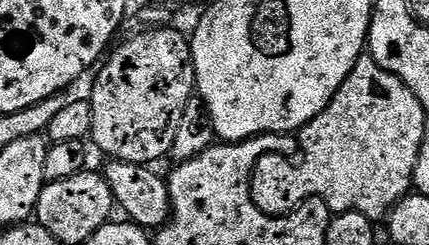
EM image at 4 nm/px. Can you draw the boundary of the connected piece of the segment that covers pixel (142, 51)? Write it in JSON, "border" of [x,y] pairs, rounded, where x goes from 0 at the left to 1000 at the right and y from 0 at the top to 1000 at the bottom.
{"border":[[[340,114],[296,171],[277,167],[254,208],[252,233],[226,290],[219,371],[205,388],[214,457],[214,522],[207,559],[249,633],[249,649],[277,645],[291,661],[359,669],[366,645],[387,645],[410,571],[410,522],[420,473],[455,380],[452,249],[443,237],[443,176],[436,143],[389,114]]]}

